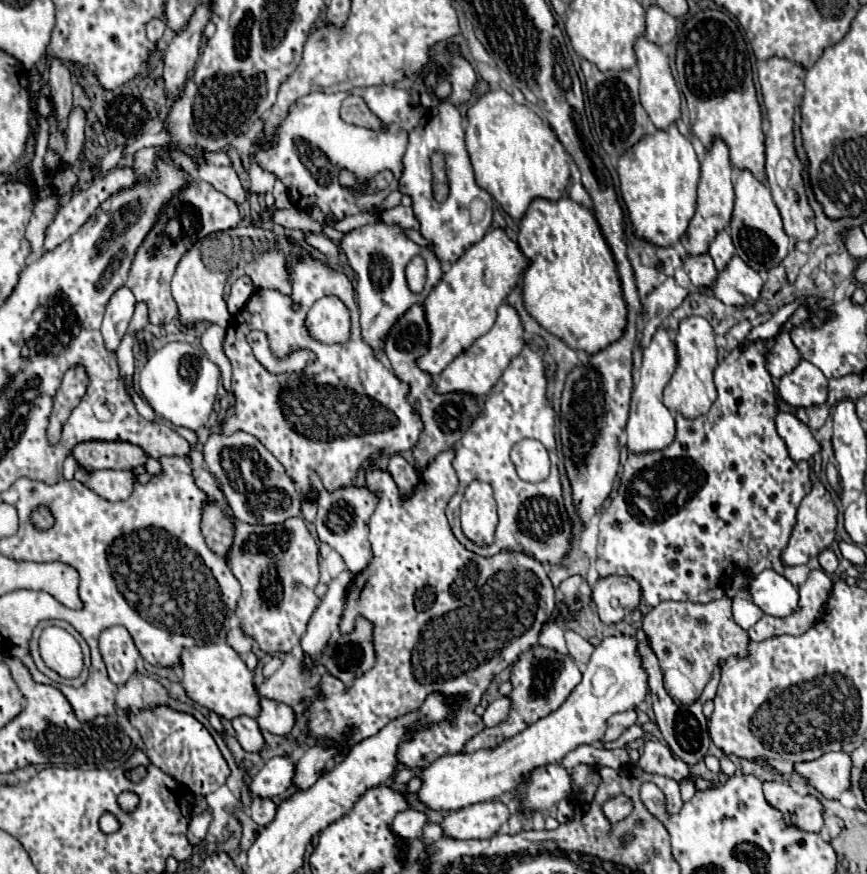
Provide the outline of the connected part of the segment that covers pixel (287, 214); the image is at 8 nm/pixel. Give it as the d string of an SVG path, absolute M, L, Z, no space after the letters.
M297 208L277 210L273 213L272 220L283 228L289 228L289 230L321 232L321 224L315 222L311 216L307 216L305 210L297 210Z

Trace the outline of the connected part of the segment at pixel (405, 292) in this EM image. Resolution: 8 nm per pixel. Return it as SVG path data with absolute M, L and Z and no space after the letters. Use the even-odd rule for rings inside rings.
M381 220L343 234L339 246L345 252L351 268L357 272L357 302L361 310L363 340L371 344L373 350L381 350L383 338L395 320L413 304L423 304L429 290L441 280L441 262L435 258L435 254L431 254L431 250L411 242L399 224L387 224ZM413 256L427 258L427 282L419 294L413 294L405 280L405 266Z

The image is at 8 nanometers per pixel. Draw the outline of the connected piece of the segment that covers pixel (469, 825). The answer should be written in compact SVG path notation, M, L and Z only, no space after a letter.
M491 800L449 812L439 824L443 834L449 838L491 838L497 834L507 816L507 806Z

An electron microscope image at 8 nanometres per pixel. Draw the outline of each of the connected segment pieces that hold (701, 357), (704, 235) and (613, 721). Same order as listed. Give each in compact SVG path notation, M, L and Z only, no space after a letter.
M683 318L675 336L677 346L677 368L665 386L663 402L669 410L681 412L687 418L697 418L705 414L717 398L717 390L713 384L713 370L717 366L717 346L711 324L705 318Z
M715 138L711 148L705 150L703 162L701 162L701 180L697 186L697 210L695 216L689 222L687 232L681 238L681 244L689 254L703 254L709 248L709 242L715 238L719 230L723 230L733 212L733 166L729 160L729 148L721 138Z
M627 710L621 714L615 714L607 720L607 730L605 730L605 742L615 742L619 740L619 736L637 722L637 712L635 710Z

